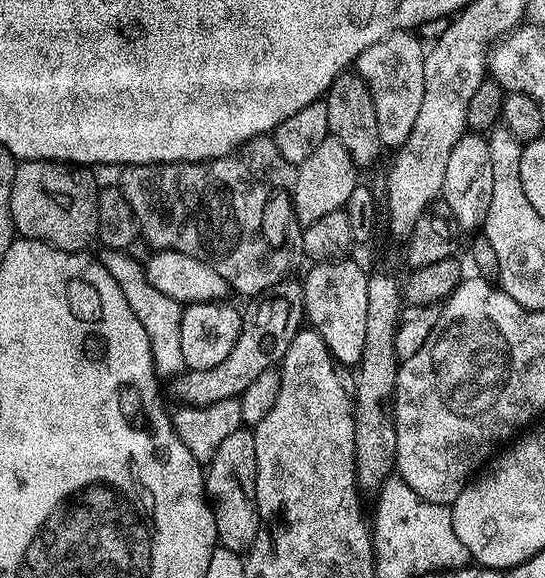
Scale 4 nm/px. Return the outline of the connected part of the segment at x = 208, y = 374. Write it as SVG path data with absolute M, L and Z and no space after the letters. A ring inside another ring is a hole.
M285 279L279 285L270 287L268 292L261 293L251 302L252 305L247 310L243 310L240 319L240 330L238 331L238 343L234 343L234 348L230 350L230 355L226 355L226 359L222 359L222 363L217 363L215 367L206 367L205 369L185 368L183 373L177 373L171 378L172 381L168 387L166 385L166 393L169 398L180 401L181 406L197 405L198 407L206 407L210 403L222 403L222 399L230 399L231 397L240 398L242 391L246 391L246 387L250 387L250 383L254 383L254 379L258 375L262 375L262 371L267 369L275 369L284 359L284 352L290 347L290 343L294 339L294 335L300 332L302 328L302 320L304 316L304 287L299 280Z

